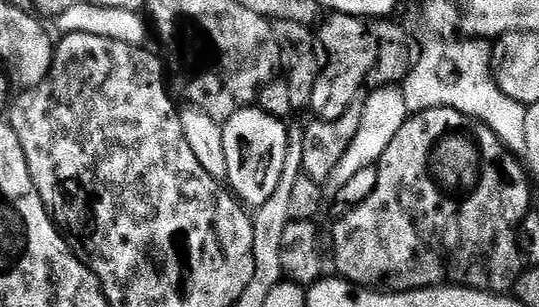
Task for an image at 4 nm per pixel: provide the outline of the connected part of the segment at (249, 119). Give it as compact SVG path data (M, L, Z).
M260 108L239 110L222 123L222 127L227 165L226 185L244 207L254 208L265 204L281 181L281 168L285 168L288 127Z

